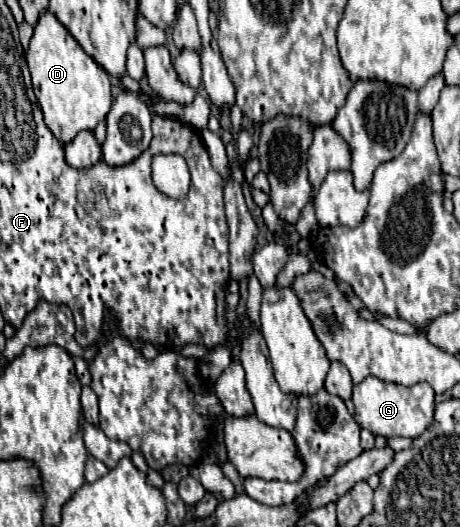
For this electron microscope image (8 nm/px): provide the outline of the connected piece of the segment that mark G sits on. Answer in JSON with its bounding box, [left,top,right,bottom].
[353,377,435,437]

